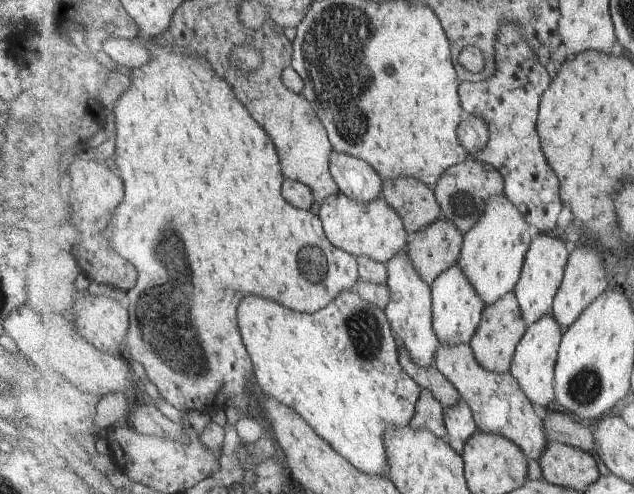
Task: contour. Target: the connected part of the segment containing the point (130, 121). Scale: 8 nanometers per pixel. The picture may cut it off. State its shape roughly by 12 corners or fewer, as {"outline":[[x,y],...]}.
{"outline":[[153,45],[113,104],[102,238],[175,370],[246,417],[239,302],[325,308],[358,258],[283,198],[209,60]]}

